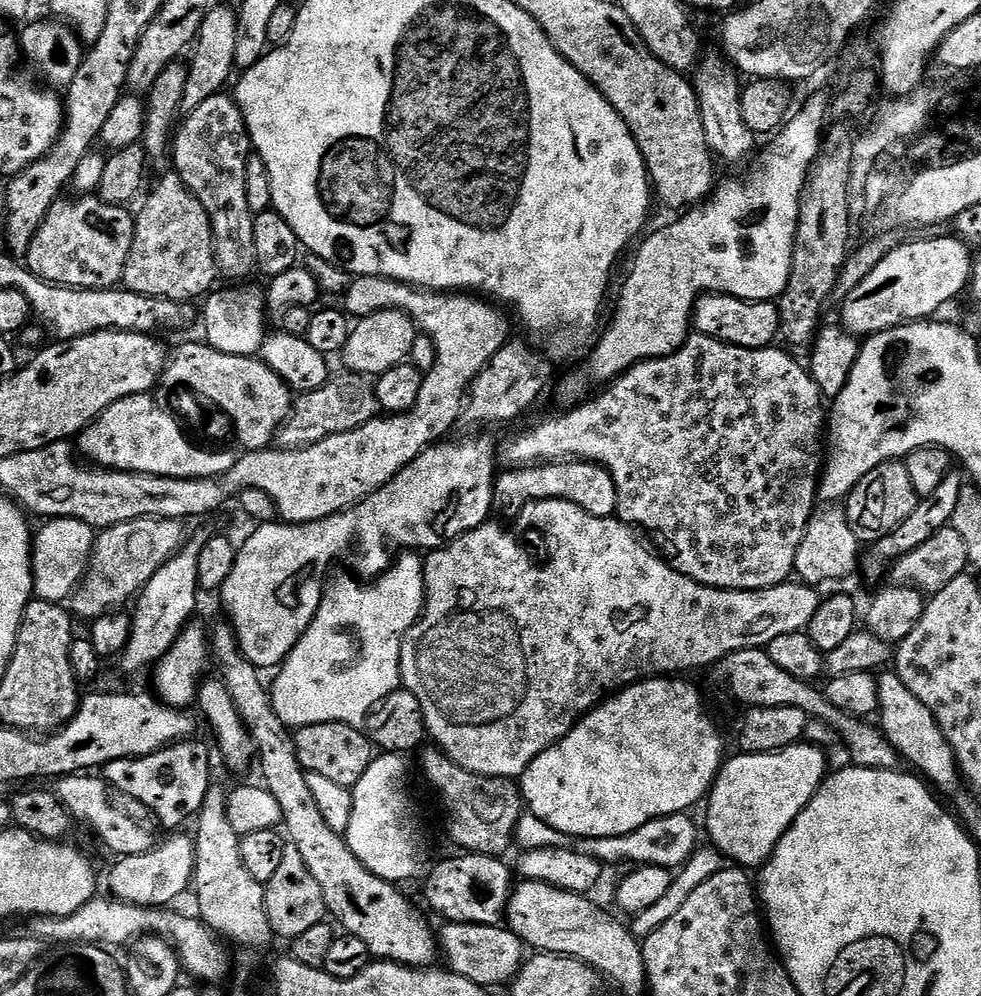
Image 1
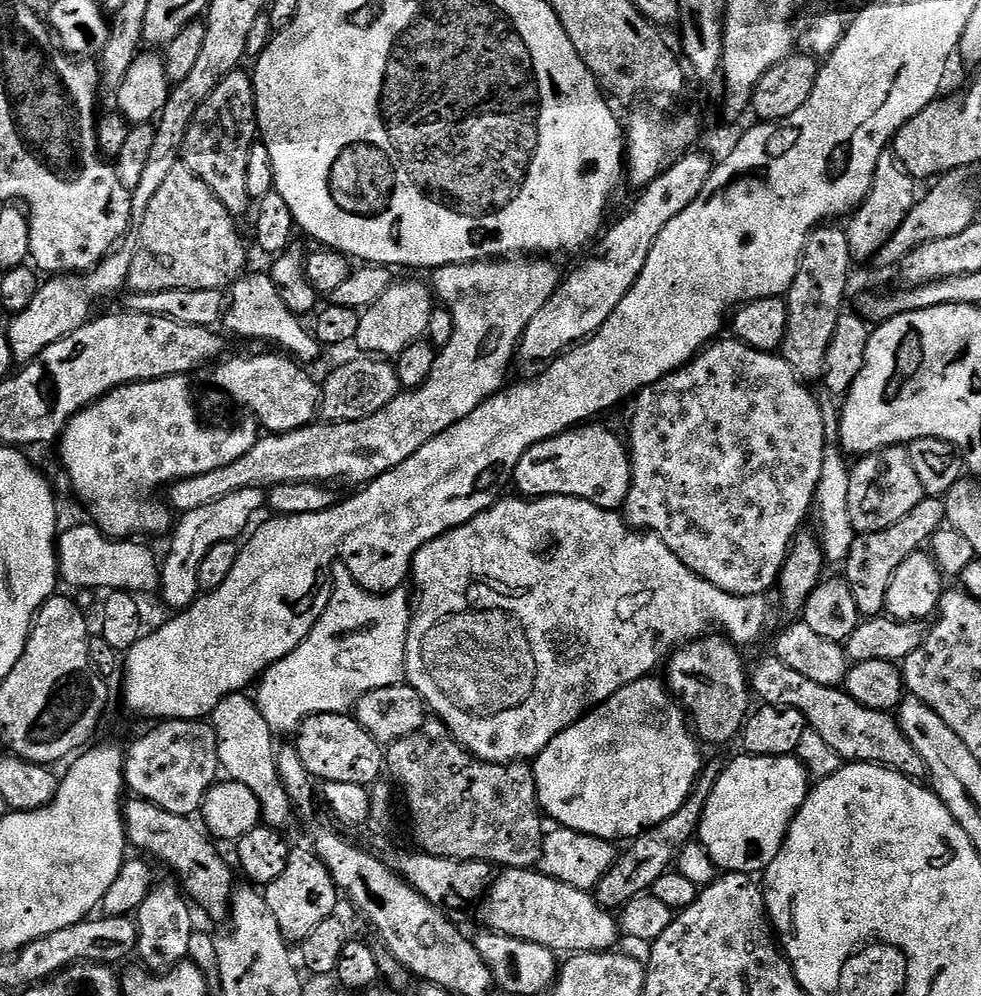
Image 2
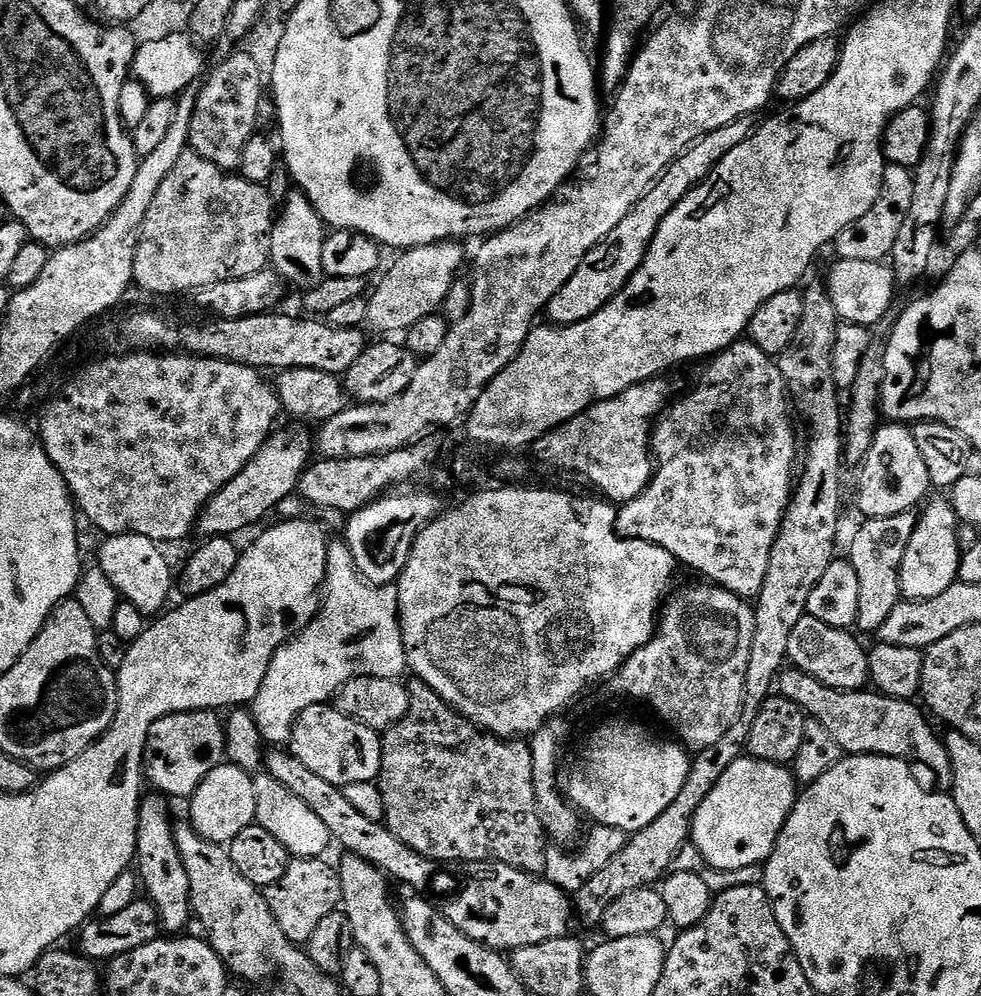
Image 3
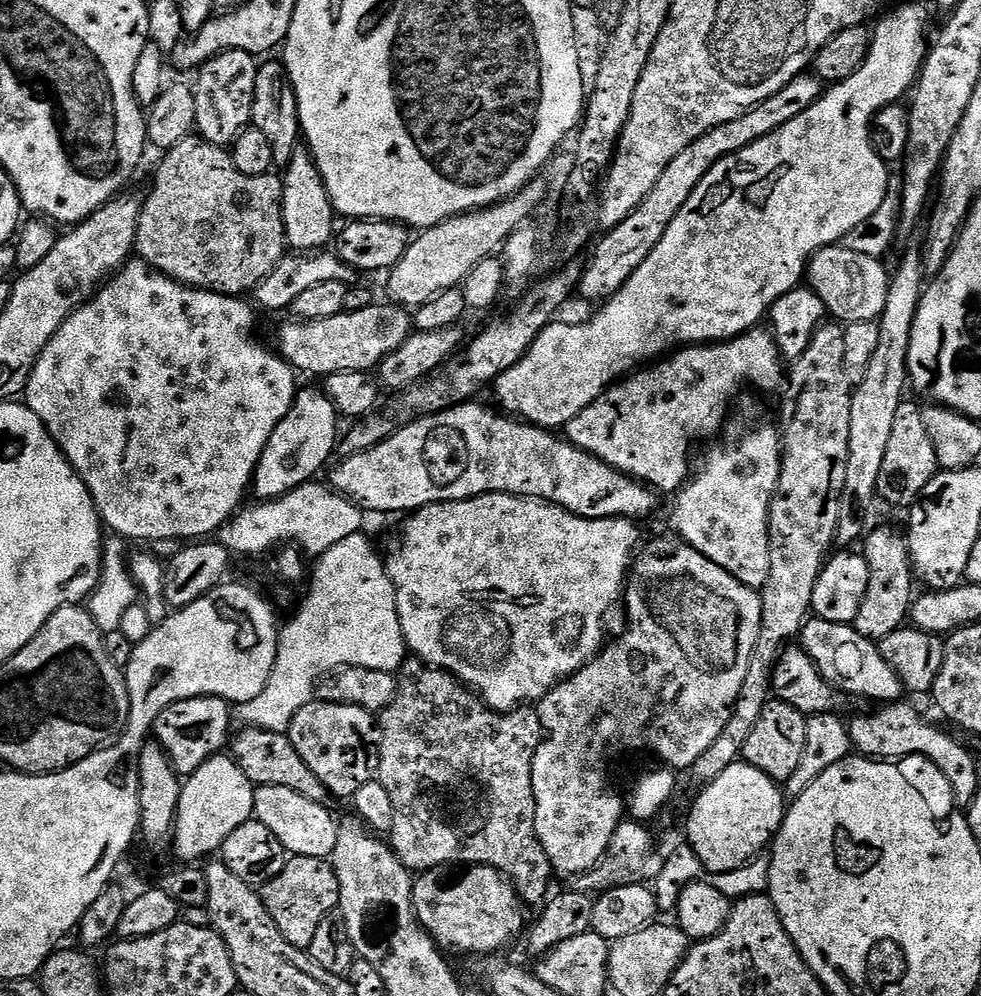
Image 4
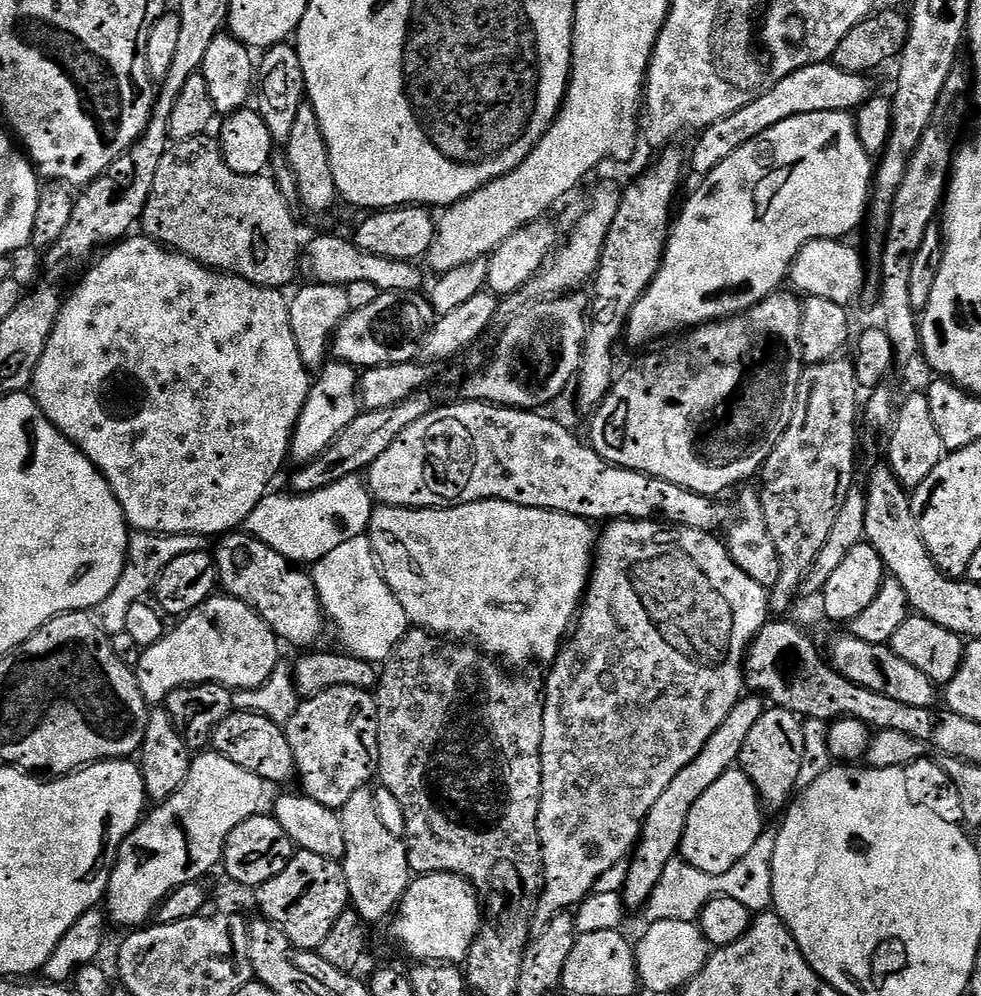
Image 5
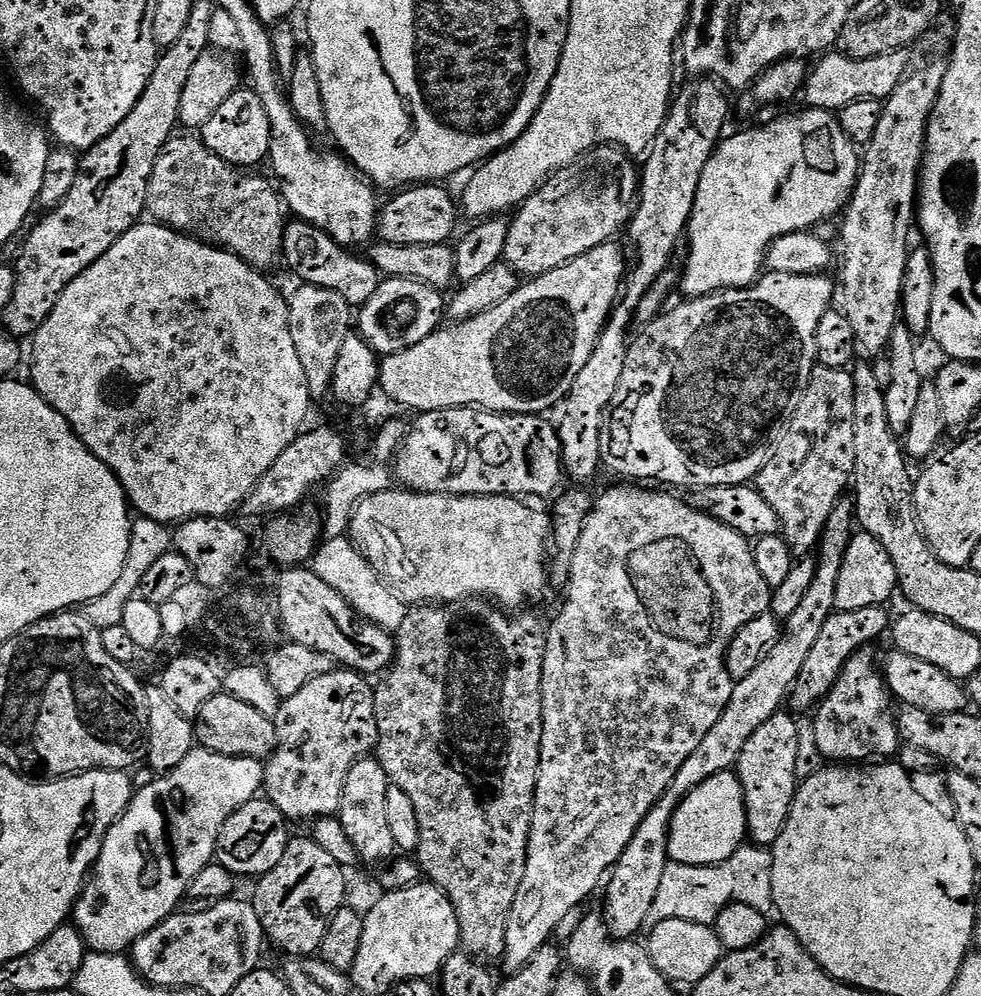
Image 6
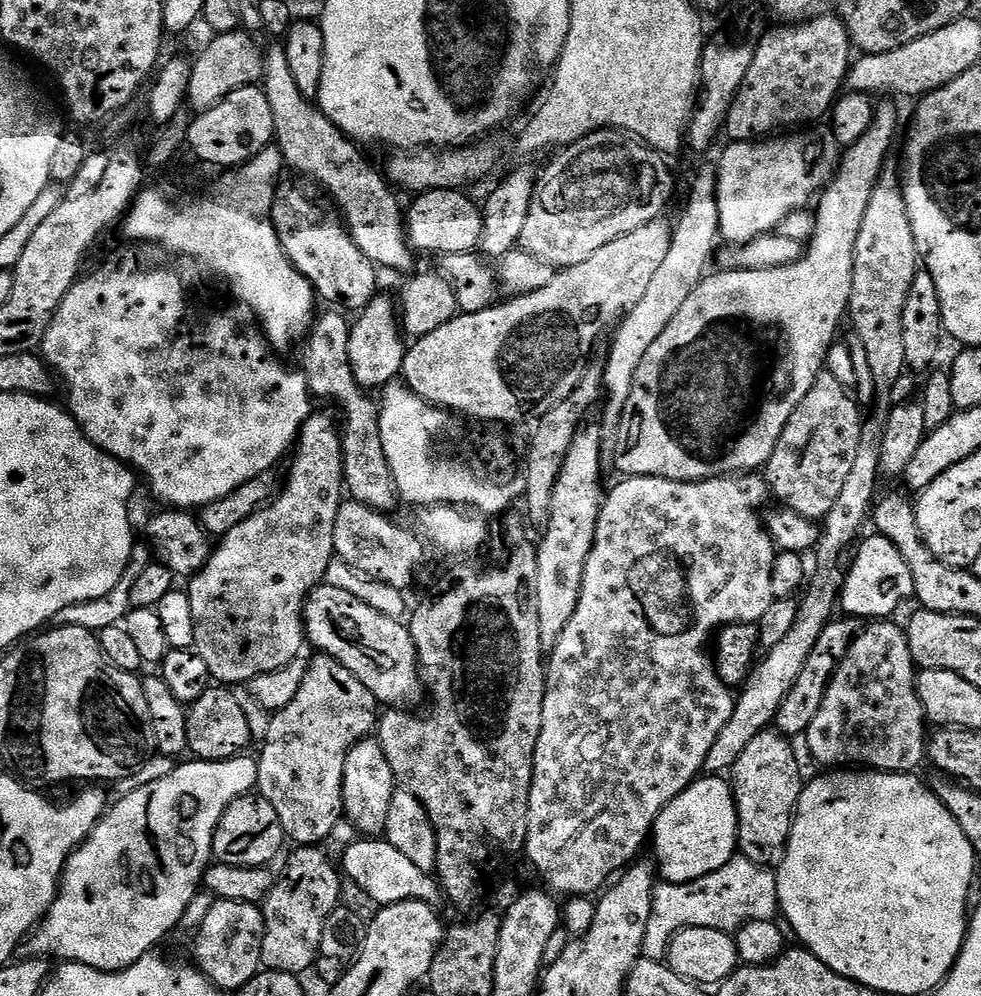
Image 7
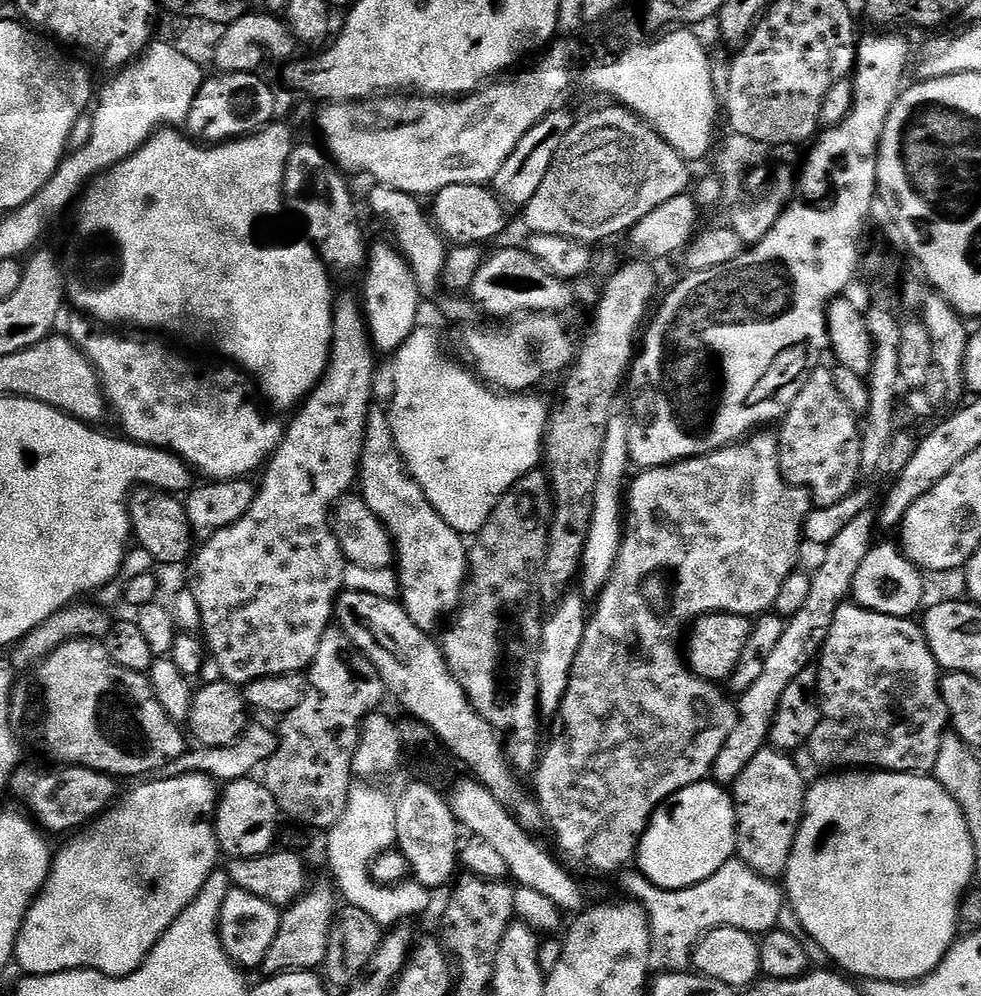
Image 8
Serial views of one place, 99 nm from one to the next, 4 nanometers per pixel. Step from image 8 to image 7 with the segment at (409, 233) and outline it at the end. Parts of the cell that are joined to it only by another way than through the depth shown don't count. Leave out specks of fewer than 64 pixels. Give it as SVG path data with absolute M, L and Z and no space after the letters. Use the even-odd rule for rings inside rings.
M283 47L267 49L262 87L270 98L270 108L274 110L275 139L278 141L280 152L284 155L285 165L289 169L297 168L304 176L313 176L317 180L315 183L321 189L325 188L323 191L334 201L348 232L358 242L359 249L376 265L381 269L393 268L396 272L411 273L414 248L408 239L405 213L402 208L400 212L400 204L396 201L395 194L388 189L389 181L386 176L384 181L383 174L360 153L361 145L345 136L344 131L325 114L324 109L304 95L298 82L294 80L294 74L290 74L290 62L286 62Z

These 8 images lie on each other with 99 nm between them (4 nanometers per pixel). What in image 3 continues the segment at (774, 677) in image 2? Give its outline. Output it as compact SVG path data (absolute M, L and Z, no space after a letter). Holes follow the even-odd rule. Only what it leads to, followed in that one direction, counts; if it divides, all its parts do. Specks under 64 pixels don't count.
M791 666L785 667L780 673L778 692L794 702L794 706L801 708L811 719L826 726L844 754L889 756L915 762L917 765L925 764L940 779L941 789L951 789L952 763L948 747L945 746L941 733L932 729L933 721L919 703L885 696L875 690L841 692L838 688L818 682L818 678L810 678L810 674L806 674L801 668Z

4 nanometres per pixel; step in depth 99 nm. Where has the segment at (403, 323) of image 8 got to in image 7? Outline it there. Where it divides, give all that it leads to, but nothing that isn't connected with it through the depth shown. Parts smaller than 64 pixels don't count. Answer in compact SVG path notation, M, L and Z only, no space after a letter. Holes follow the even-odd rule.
M378 294L359 313L360 321L351 325L350 366L357 384L365 390L383 389L393 383L404 371L405 337L402 335L402 324L398 319L398 304L384 294Z

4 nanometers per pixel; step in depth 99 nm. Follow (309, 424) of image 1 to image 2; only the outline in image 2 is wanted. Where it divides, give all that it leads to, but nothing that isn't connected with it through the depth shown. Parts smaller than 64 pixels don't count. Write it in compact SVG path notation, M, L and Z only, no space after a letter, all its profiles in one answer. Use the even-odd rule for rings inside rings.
M360 358L352 360L341 368L336 368L325 380L322 380L319 415L325 421L341 424L342 422L358 422L362 418L370 418L370 414L378 414L390 401L400 395L400 378L395 363L384 358Z

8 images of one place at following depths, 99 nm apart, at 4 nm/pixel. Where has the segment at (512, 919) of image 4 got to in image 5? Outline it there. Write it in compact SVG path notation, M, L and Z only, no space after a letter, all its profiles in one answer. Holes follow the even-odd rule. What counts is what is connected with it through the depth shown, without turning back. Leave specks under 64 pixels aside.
M430 872L409 883L400 906L391 917L392 936L412 962L439 962L459 965L468 956L474 938L480 933L482 905L468 881L458 874Z

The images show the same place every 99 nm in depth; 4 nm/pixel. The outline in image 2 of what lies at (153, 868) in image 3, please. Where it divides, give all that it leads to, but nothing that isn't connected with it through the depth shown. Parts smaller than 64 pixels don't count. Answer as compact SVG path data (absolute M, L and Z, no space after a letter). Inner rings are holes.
M164 884L153 887L152 893L142 902L142 906L137 908L134 919L138 925L138 938L136 939L135 955L139 963L149 970L163 970L170 968L174 964L185 963L189 959L188 951L192 948L192 912L189 901L185 893L179 887Z

